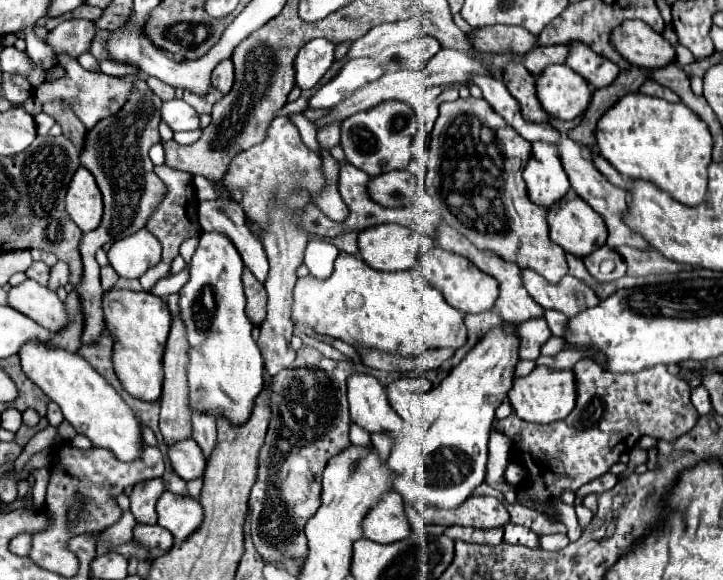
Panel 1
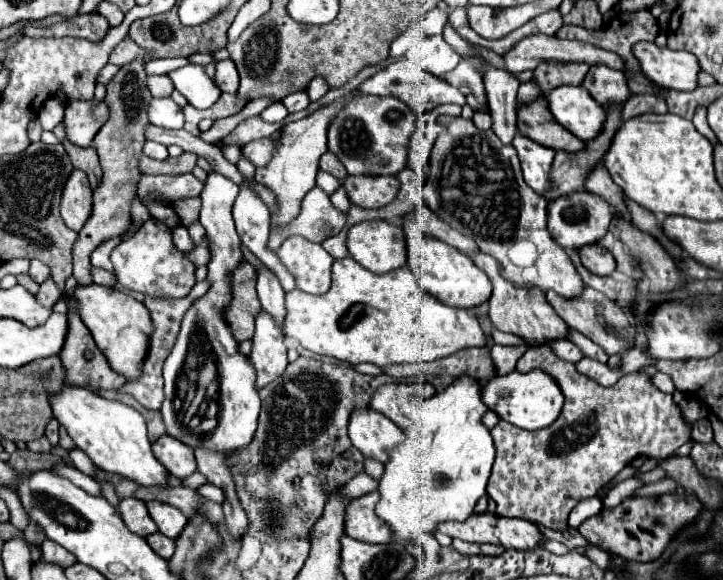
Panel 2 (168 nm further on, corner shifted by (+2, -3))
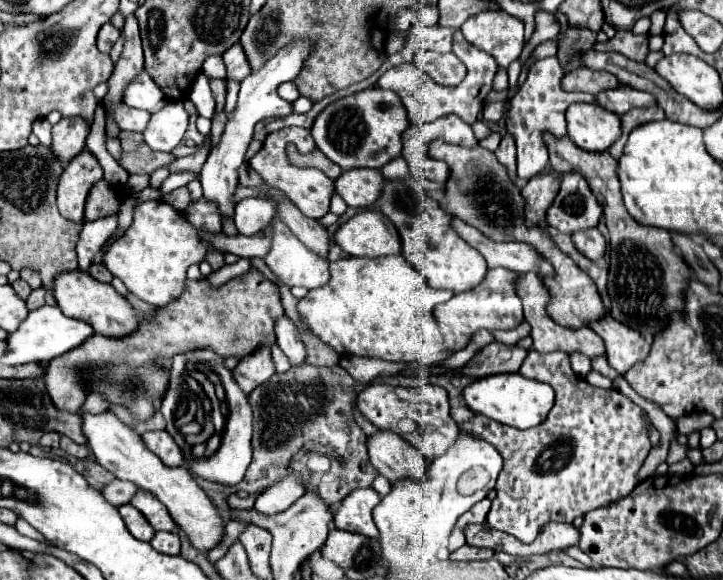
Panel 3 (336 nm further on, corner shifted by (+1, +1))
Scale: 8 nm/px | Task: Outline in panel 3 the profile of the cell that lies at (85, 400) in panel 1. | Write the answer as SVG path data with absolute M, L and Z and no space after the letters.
M102 411L98 415L92 413L80 413L82 417L82 433L86 437L86 443L96 457L96 461L108 469L112 475L124 481L132 481L136 487L150 491L156 495L166 509L170 511L172 519L178 523L180 529L190 537L190 543L202 551L210 551L216 547L224 535L224 523L220 519L220 513L216 505L206 497L202 487L192 479L186 467L168 467L162 463L162 459L146 449L142 437L122 423L112 411Z

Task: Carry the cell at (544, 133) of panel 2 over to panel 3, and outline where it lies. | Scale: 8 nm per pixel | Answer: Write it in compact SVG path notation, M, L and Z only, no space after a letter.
M544 133L544 141L550 153L550 167L564 173L580 173L598 203L604 207L604 221L610 231L610 277L608 277L608 293L610 293L610 313L614 319L638 329L648 341L652 333L658 333L666 327L668 315L682 309L682 289L686 289L686 281L690 279L690 269L684 265L682 255L672 245L670 233L666 229L642 225L630 217L626 207L622 205L620 185L616 177L616 159L608 151L592 153L580 149L570 141L568 135L554 137L552 133Z

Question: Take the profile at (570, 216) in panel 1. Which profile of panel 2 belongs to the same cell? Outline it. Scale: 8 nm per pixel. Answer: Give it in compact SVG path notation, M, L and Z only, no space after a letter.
M575 191L571 195L563 195L547 207L547 231L561 247L579 249L583 245L601 241L601 237L605 237L605 233L609 231L611 221L613 221L613 211L609 203L587 191Z

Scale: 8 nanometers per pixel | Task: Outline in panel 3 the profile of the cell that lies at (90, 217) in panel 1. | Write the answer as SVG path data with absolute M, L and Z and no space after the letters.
M82 151L64 167L58 181L58 209L64 219L74 223L84 221L84 201L90 185L98 179L102 179L102 169L88 151Z

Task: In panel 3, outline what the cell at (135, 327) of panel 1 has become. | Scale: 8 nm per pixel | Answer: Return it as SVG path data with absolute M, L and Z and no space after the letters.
M76 269L74 273L62 273L56 281L54 281L54 297L58 307L62 309L64 315L86 321L88 325L92 325L94 333L104 335L104 337L114 337L114 339L124 339L128 335L132 335L140 321L138 321L138 313L136 309L128 303L126 297L122 297L110 283L100 283L94 277L90 277L88 273Z

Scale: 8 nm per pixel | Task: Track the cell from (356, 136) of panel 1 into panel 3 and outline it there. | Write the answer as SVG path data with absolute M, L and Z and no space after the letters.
M370 87L328 105L312 125L318 149L344 171L354 167L382 169L402 153L402 133L408 127L408 113L394 91Z

